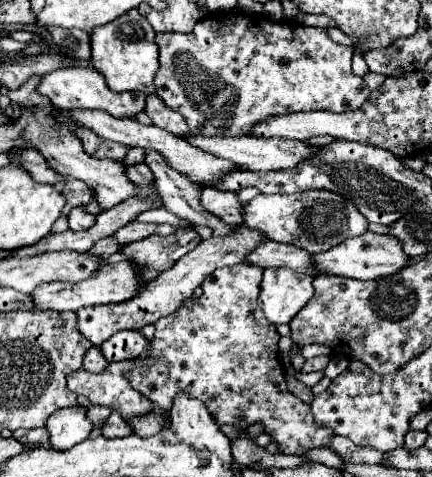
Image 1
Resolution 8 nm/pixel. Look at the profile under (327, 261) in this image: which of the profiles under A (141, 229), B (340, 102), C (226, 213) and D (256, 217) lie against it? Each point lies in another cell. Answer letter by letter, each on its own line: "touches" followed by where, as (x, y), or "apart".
A: apart
B: apart
C: apart
D: touches (341, 242)

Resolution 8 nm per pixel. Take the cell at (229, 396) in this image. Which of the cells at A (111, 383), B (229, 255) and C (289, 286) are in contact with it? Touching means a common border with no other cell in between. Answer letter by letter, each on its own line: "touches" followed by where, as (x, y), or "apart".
A: touches (139, 392)
B: touches (219, 267)
C: touches (259, 305)

